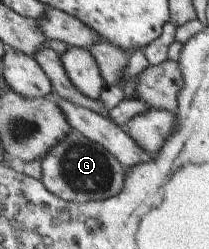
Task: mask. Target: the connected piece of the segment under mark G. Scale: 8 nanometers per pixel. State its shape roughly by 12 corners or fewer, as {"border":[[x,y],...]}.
{"border":[[76,130],[40,159],[46,191],[78,203],[118,193],[126,169]]}

